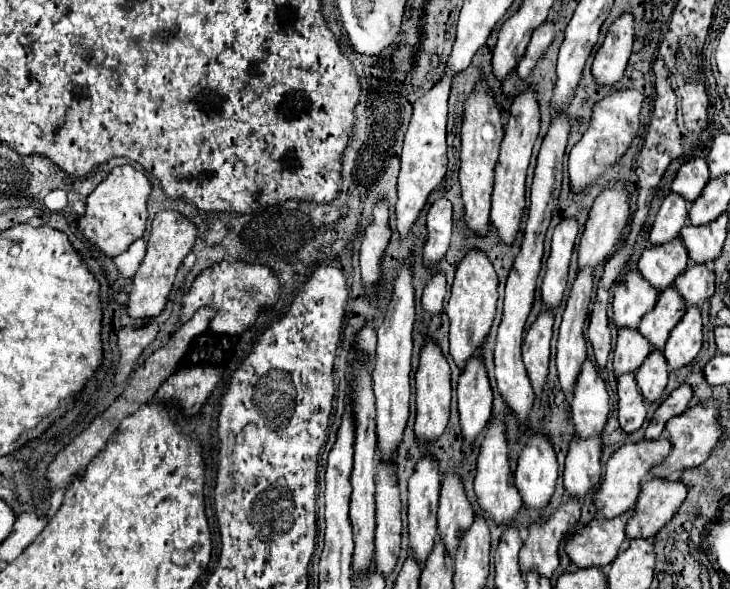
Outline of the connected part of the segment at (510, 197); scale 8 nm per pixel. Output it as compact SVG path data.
M533 91L519 93L511 105L511 115L505 127L505 137L501 143L501 155L499 163L495 167L495 187L493 187L493 199L491 199L491 223L497 229L501 241L511 247L519 227L521 227L521 217L525 213L525 177L527 177L527 167L531 159L531 149L539 133L539 105L537 105L537 95Z

